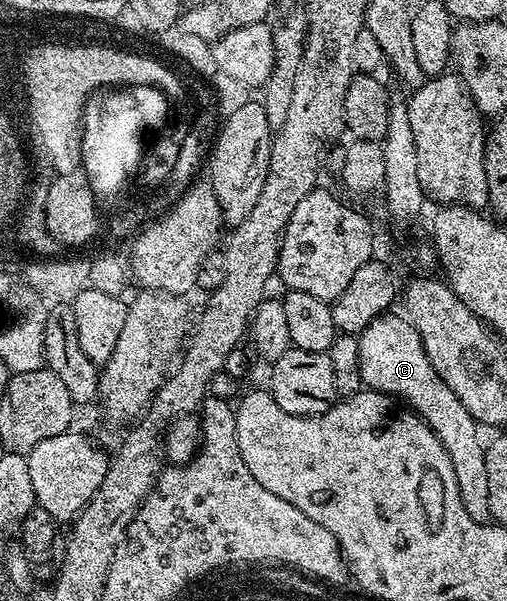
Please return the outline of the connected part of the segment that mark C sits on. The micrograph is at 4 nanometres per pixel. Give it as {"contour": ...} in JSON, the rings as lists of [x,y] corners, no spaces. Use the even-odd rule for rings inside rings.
{"contour":[[[387,313],[370,323],[359,336],[359,373],[361,384],[378,393],[402,400],[423,418],[443,443],[455,471],[457,494],[472,521],[487,524],[491,520],[489,483],[487,480],[485,444],[478,439],[479,424],[462,401],[446,387],[434,371],[424,344],[411,321],[401,314]]]}

